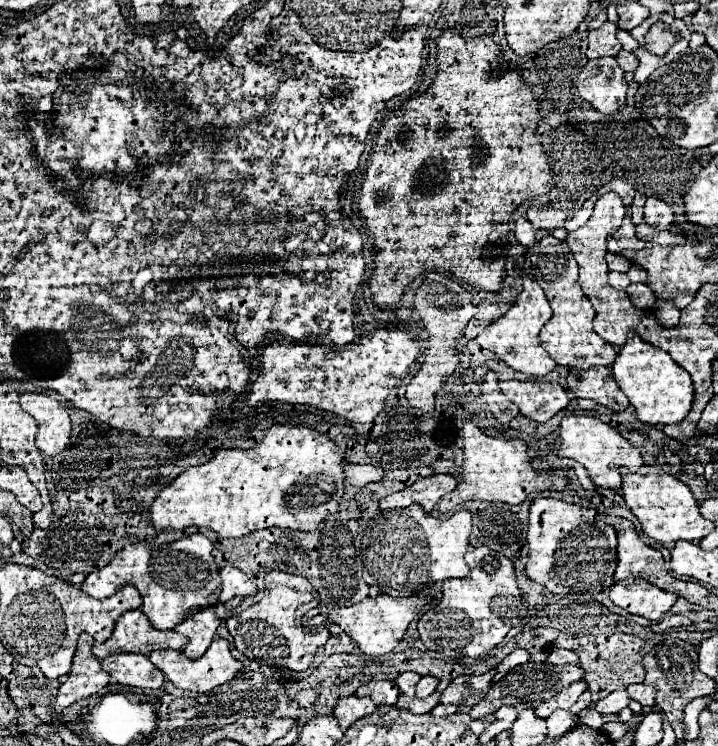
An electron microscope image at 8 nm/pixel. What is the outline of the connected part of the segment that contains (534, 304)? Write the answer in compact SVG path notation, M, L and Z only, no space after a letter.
M524 275L524 289L522 293L518 295L516 303L508 309L506 315L502 315L500 319L496 319L494 323L490 323L478 337L476 341L496 353L506 365L510 365L512 369L516 371L522 371L522 373L528 373L528 375L546 375L550 373L556 363L554 359L550 359L550 355L540 347L540 341L538 341L538 333L542 329L542 325L552 317L552 309L548 305L548 299L542 291L542 287L530 279L528 275Z

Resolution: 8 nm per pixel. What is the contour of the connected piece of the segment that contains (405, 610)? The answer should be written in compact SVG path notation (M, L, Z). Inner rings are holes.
M378 595L378 597L366 597L356 605L332 611L328 615L330 623L336 623L342 627L342 631L346 631L356 645L360 647L360 651L368 657L382 657L386 653L390 653L398 641L404 637L410 621L422 611L422 607L426 605L426 597L422 595L412 595L412 597L390 597L390 595Z

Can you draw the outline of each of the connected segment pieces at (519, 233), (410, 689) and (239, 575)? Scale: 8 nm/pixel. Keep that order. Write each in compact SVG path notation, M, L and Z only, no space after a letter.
M520 217L514 225L516 225L514 233L516 233L518 243L520 243L520 245L524 245L524 247L530 247L530 245L536 241L536 233L534 233L534 229L532 229L532 223L530 223L528 219Z
M402 673L398 679L396 679L396 685L400 687L400 691L408 697L416 697L416 683L420 681L420 675L418 673Z
M226 565L220 569L222 577L222 593L220 593L220 603L226 603L234 595L246 597L246 595L256 595L256 585L236 567Z

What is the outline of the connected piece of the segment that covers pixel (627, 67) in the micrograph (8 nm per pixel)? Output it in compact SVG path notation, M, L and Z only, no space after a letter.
M620 51L618 57L616 57L616 61L620 63L620 67L622 67L624 71L636 71L636 69L638 69L638 59L636 59L636 55L630 53L630 51Z

